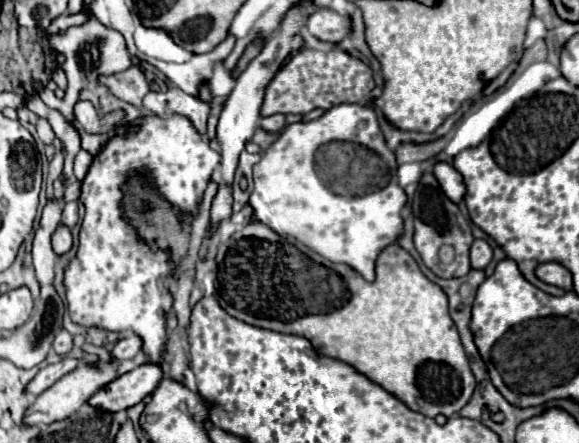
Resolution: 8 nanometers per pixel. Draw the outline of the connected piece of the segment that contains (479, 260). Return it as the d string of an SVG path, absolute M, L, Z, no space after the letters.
M474 240L472 248L470 248L472 268L486 268L490 260L492 260L492 248L488 246L488 242L486 240Z

